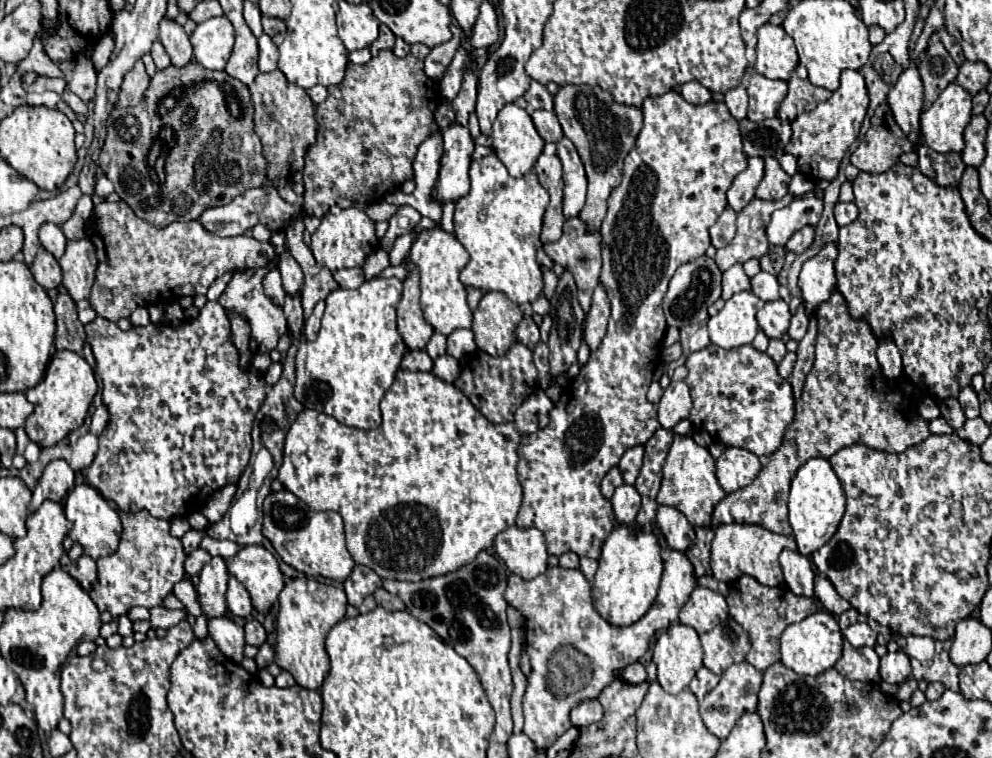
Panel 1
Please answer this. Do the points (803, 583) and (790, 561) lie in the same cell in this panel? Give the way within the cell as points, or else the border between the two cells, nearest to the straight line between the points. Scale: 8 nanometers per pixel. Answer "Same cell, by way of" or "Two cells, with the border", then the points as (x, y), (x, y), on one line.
Same cell, by way of (802, 573)

